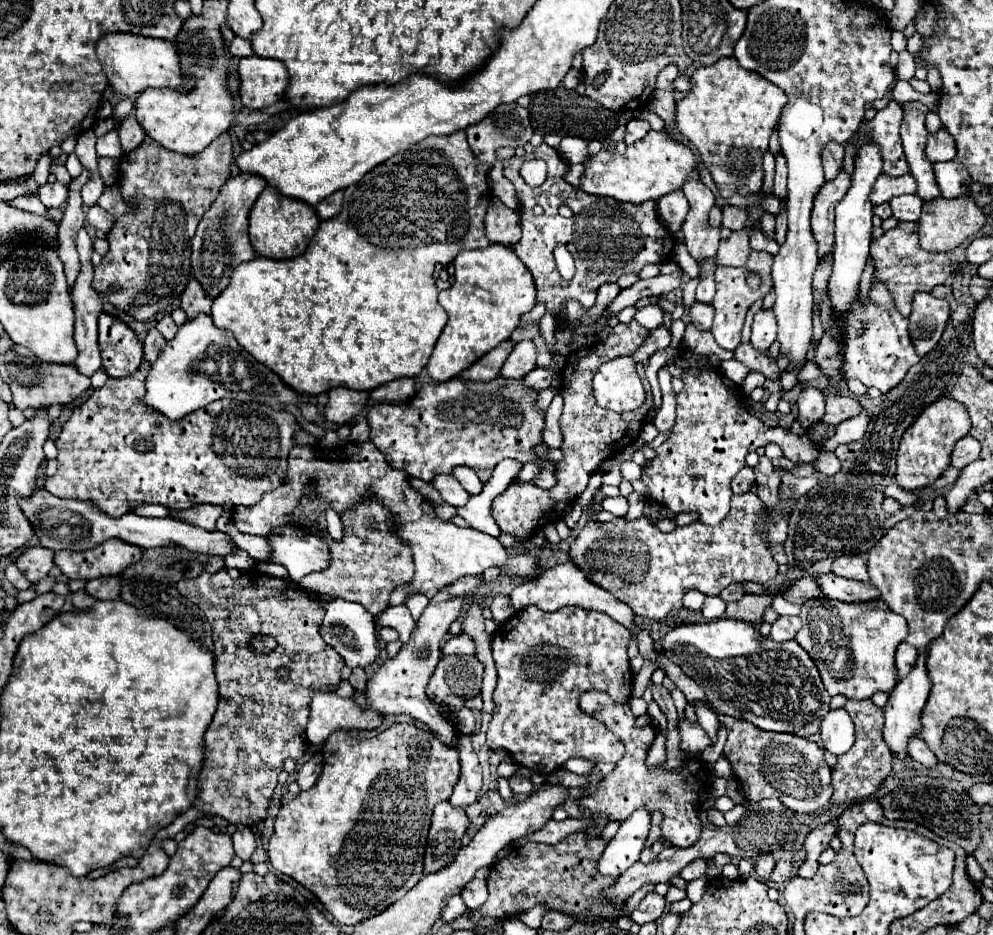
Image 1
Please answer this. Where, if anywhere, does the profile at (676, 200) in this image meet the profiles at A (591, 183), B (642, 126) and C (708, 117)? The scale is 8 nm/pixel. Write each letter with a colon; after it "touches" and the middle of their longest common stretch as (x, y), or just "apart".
A: touches (669, 193)
B: apart
C: apart

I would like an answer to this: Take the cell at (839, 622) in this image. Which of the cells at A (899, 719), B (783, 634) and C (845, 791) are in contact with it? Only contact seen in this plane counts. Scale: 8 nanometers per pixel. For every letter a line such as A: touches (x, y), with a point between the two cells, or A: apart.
A: touches (894, 687)
B: touches (800, 626)
C: touches (859, 700)

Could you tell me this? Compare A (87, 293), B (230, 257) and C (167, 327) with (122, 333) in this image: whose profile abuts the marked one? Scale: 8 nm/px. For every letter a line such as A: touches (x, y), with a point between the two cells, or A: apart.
A: touches (97, 340)
B: apart
C: apart

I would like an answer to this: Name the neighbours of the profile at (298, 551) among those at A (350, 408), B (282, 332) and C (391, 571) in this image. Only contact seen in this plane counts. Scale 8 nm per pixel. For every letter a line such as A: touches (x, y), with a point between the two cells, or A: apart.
A: apart
B: apart
C: touches (329, 562)

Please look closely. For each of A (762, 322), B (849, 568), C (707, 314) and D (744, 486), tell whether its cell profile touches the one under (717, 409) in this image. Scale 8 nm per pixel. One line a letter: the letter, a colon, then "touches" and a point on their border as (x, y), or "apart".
A: apart
B: apart
C: apart
D: touches (734, 477)

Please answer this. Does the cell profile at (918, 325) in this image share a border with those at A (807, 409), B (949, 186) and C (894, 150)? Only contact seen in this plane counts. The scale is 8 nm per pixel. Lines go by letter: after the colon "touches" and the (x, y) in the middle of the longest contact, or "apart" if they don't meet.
A: apart
B: apart
C: apart

